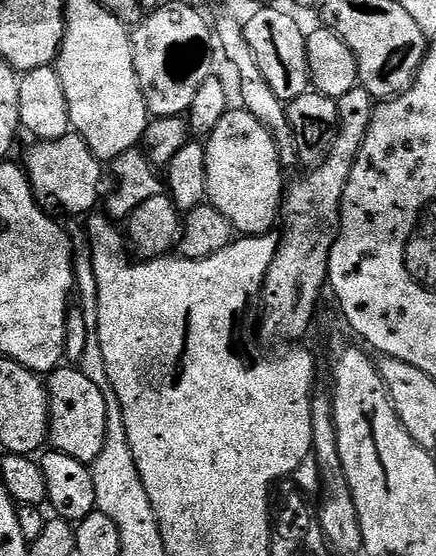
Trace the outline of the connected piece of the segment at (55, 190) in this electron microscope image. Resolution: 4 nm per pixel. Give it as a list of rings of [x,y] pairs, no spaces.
[[[77,133],[61,135],[59,139],[43,139],[33,145],[35,147],[26,155],[24,170],[43,211],[89,216],[97,208],[94,206],[102,191],[103,164],[94,156],[92,149],[88,149],[86,142]]]

